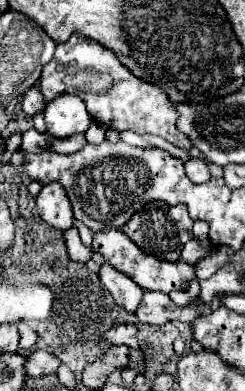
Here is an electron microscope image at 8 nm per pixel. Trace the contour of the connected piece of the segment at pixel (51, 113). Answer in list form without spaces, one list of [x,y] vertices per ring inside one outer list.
[[[60,95],[54,101],[50,101],[44,111],[44,119],[48,125],[46,133],[56,139],[86,133],[90,123],[94,121],[86,111],[84,101],[76,95]]]

